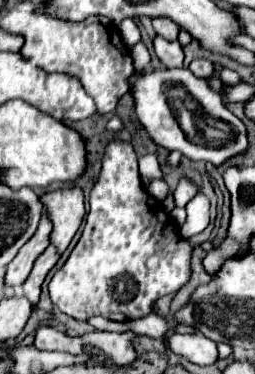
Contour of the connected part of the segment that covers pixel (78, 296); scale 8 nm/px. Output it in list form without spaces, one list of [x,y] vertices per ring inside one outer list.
[[[113,139],[105,145],[101,173],[89,193],[89,213],[81,239],[71,251],[65,265],[49,281],[49,297],[59,311],[77,321],[87,321],[95,315],[113,321],[139,319],[151,313],[151,303],[155,303],[163,295],[177,293],[189,281],[189,267],[181,253],[193,255],[193,247],[189,241],[183,241],[183,237],[179,235],[179,225],[175,227],[175,221],[171,221],[171,217],[163,209],[163,203],[153,199],[145,191],[133,145]]]

